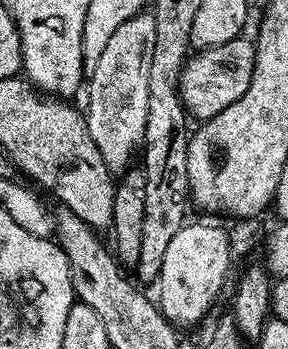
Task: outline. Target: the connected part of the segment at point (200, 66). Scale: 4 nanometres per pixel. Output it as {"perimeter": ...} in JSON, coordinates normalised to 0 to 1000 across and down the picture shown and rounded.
{"perimeter":[[[837,106],[785,117],[785,129],[684,143],[677,155],[628,189],[618,258],[656,332],[681,338],[684,330],[684,344],[705,347],[771,324],[785,301],[813,301],[813,289],[826,289],[826,278],[868,255],[889,126],[872,109]]]}

